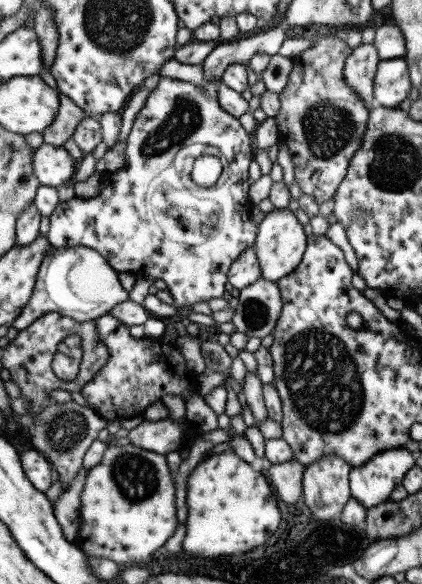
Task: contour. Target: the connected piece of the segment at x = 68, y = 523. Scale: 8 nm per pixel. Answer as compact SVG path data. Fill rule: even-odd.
M85 468L79 469L75 478L73 478L73 482L71 482L71 486L65 489L65 492L61 493L52 504L52 512L60 525L63 537L68 542L72 542L79 531L80 498L87 470Z

